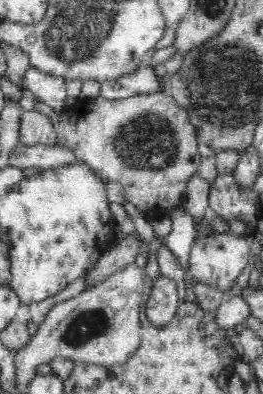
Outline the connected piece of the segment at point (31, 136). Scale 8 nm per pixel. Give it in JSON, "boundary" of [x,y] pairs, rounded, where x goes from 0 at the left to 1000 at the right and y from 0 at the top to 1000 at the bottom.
{"boundary":[[[133,277],[84,279],[76,305],[76,360],[91,368],[160,365],[190,373],[217,365],[213,325],[190,297]]]}

